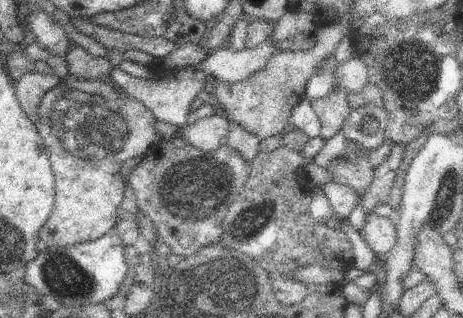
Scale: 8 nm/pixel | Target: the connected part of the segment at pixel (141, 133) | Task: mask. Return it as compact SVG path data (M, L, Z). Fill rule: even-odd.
M69 76L43 96L35 124L50 157L55 178L53 211L40 231L43 244L46 248L75 246L110 233L119 222L117 209L123 200L127 182L121 174L123 163L130 158L146 155L149 148L161 139L155 128L153 112L141 100L117 92L112 85L100 84L99 80L76 80Z

